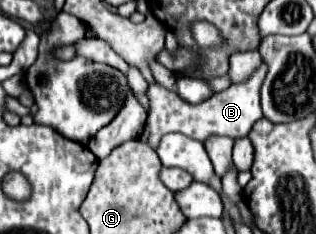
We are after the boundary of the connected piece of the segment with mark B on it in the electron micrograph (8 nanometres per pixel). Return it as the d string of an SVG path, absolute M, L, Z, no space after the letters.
M263 63L247 77L247 81L231 85L229 89L215 93L213 97L209 97L207 101L197 103L197 105L185 103L173 91L165 89L159 83L153 83L147 93L149 95L149 119L147 119L149 137L147 137L147 143L153 149L157 149L157 143L167 133L183 133L183 135L197 139L201 143L205 143L213 135L236 139L246 137L249 134L249 129L253 127L253 123L263 117L261 105L259 105L259 87L262 86L265 71L267 71L267 64Z

